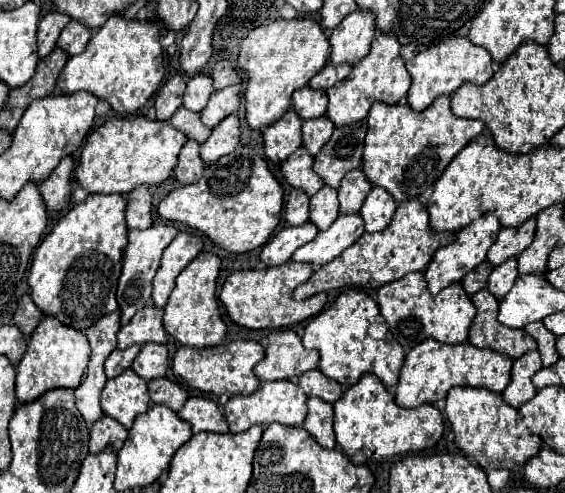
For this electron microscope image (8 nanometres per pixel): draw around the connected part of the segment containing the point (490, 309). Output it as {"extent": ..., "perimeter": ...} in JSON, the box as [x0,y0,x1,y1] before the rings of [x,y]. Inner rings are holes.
{"extent":[468,288,536,358],"perimeter":[[[486,288],[472,294],[472,302],[478,314],[470,326],[470,334],[468,334],[470,344],[478,348],[492,348],[510,358],[518,358],[524,352],[536,348],[536,342],[530,334],[526,334],[524,330],[506,328],[496,320],[498,300]]]}

